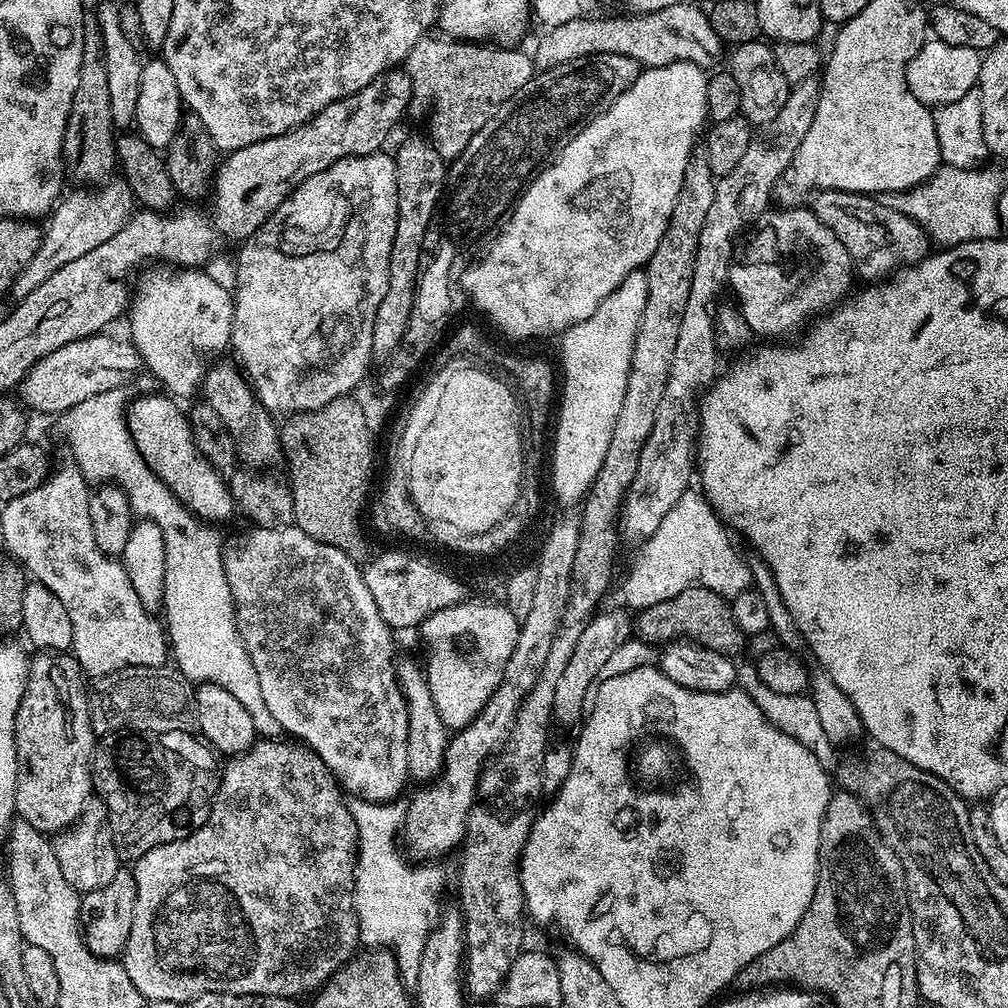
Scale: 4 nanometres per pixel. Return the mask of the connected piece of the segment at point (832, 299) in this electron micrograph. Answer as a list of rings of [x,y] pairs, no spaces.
[[[788,206],[780,211],[784,212],[769,210],[756,217],[756,233],[728,272],[727,287],[730,292],[732,288],[742,318],[757,337],[780,338],[776,336],[799,333],[817,314],[841,303],[854,281],[846,246],[818,222],[811,207]]]

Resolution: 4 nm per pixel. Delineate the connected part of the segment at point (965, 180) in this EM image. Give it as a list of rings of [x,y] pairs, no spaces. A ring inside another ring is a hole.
[[[980,166],[975,168],[937,168],[928,183],[911,188],[908,192],[898,192],[891,197],[893,208],[906,214],[914,222],[918,222],[928,233],[928,239],[941,249],[952,248],[956,244],[965,244],[971,240],[995,240],[1001,235],[1000,196],[1006,191],[1004,176],[996,168]]]

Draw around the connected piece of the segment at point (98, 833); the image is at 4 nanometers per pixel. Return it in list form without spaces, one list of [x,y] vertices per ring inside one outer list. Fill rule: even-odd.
[[[99,798],[88,801],[76,823],[55,837],[54,847],[58,866],[66,882],[70,882],[70,886],[74,886],[81,894],[106,886],[106,882],[110,882],[110,878],[121,871],[122,861],[116,842],[112,839],[112,827],[108,824],[108,807]]]

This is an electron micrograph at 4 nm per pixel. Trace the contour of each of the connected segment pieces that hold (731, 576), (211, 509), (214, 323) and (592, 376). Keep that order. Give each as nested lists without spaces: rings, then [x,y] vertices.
[[[684,492],[682,498],[670,506],[670,514],[658,522],[658,528],[652,536],[639,545],[640,553],[624,580],[627,607],[632,610],[649,608],[674,598],[674,594],[682,594],[682,590],[694,587],[709,588],[725,598],[749,591],[754,584],[752,565],[740,557],[731,538],[729,529],[708,505],[703,492]]]
[[[168,394],[160,396],[140,396],[131,401],[126,408],[126,419],[128,429],[132,435],[132,440],[136,448],[142,454],[142,458],[152,468],[153,474],[171,490],[179,500],[186,505],[195,516],[200,517],[205,522],[216,522],[212,520],[228,520],[234,513],[232,495],[228,489],[225,477],[219,476],[212,461],[204,457],[195,445],[195,438],[192,436],[189,417],[184,412],[180,413],[180,408],[175,399]]]
[[[152,266],[149,268],[152,268],[149,272],[142,273],[143,271],[141,271],[139,273],[139,276],[141,275],[140,281],[138,281],[138,276],[138,279],[134,284],[134,291],[130,296],[130,307],[126,313],[126,321],[128,320],[129,326],[132,327],[132,333],[130,333],[132,345],[138,350],[143,367],[145,369],[149,368],[149,370],[152,371],[162,383],[164,383],[163,391],[165,393],[171,394],[176,398],[181,398],[180,396],[192,396],[195,392],[197,395],[198,389],[204,383],[204,373],[208,371],[214,358],[216,358],[212,356],[218,355],[223,348],[227,349],[232,343],[232,319],[234,318],[234,306],[232,305],[234,299],[233,293],[229,291],[229,289],[227,292],[227,290],[224,289],[214,277],[207,276],[207,271],[204,270],[181,267],[175,268],[172,266]]]
[[[637,270],[630,273],[616,289],[606,297],[598,306],[598,310],[594,310],[594,314],[590,314],[590,318],[586,318],[582,322],[578,322],[574,327],[567,329],[563,333],[564,341],[560,344],[560,356],[564,359],[564,393],[559,393],[558,408],[560,404],[560,421],[557,422],[556,428],[554,424],[554,434],[559,439],[556,448],[556,488],[563,500],[574,500],[577,504],[587,497],[588,491],[594,482],[594,478],[598,474],[598,470],[602,470],[602,458],[606,458],[606,450],[610,446],[610,434],[614,434],[614,421],[618,419],[618,410],[622,407],[622,398],[626,394],[626,378],[630,378],[630,358],[634,354],[634,338],[636,331],[640,325],[642,318],[642,310],[646,310],[646,294],[648,287],[646,286],[646,278],[644,272]]]

